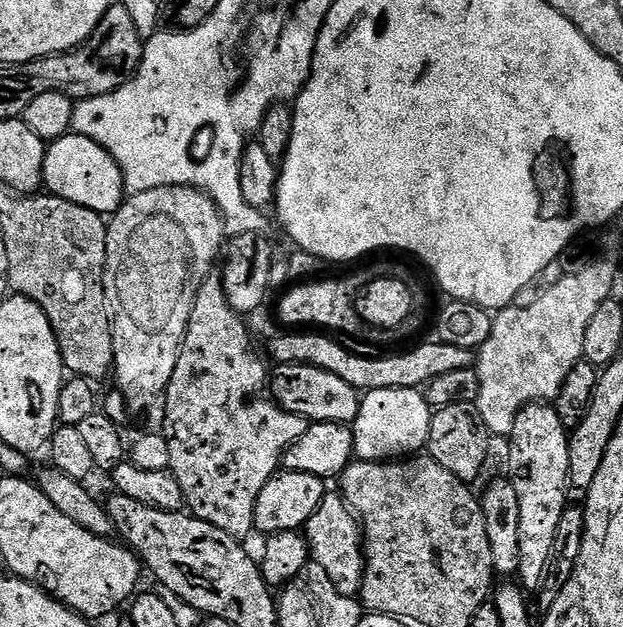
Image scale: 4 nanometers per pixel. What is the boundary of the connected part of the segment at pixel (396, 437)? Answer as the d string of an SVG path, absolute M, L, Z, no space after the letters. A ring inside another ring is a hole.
M420 389L416 390L371 390L362 397L357 419L351 424L353 452L363 462L387 462L416 455L429 445L429 433L434 411Z

